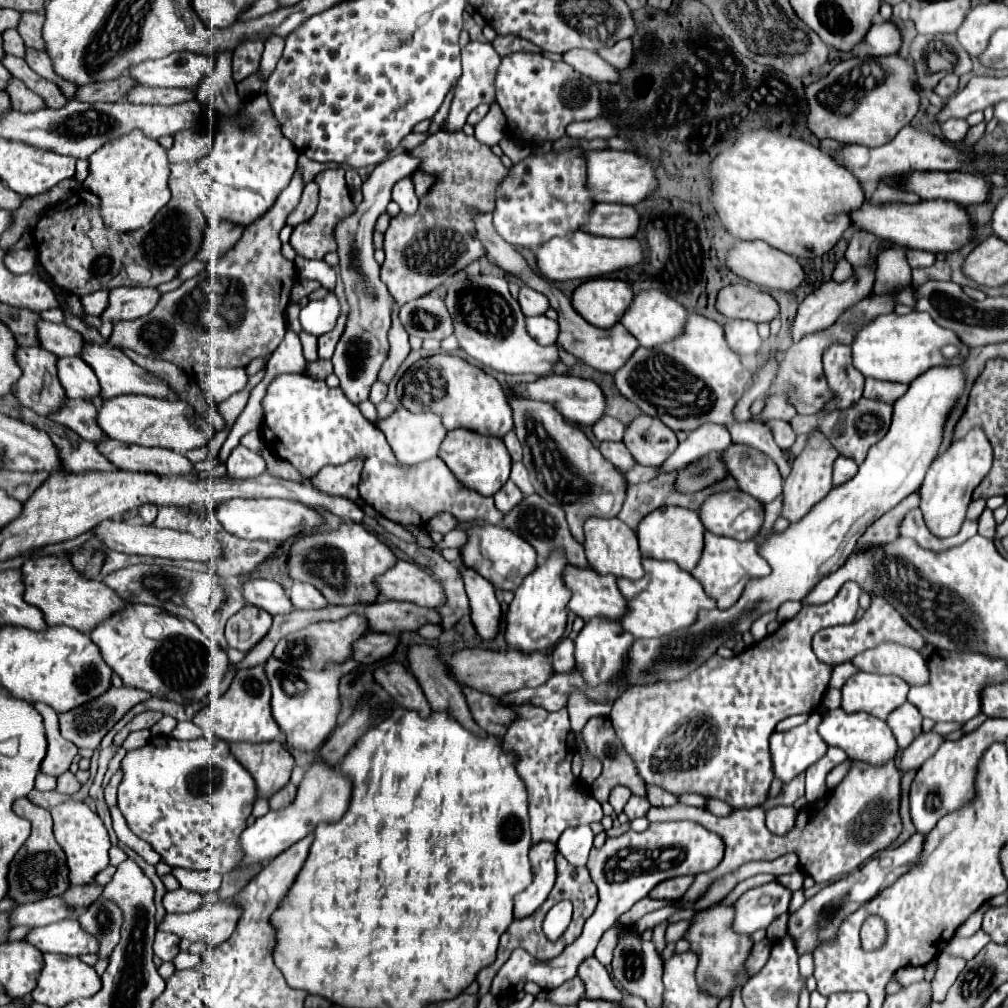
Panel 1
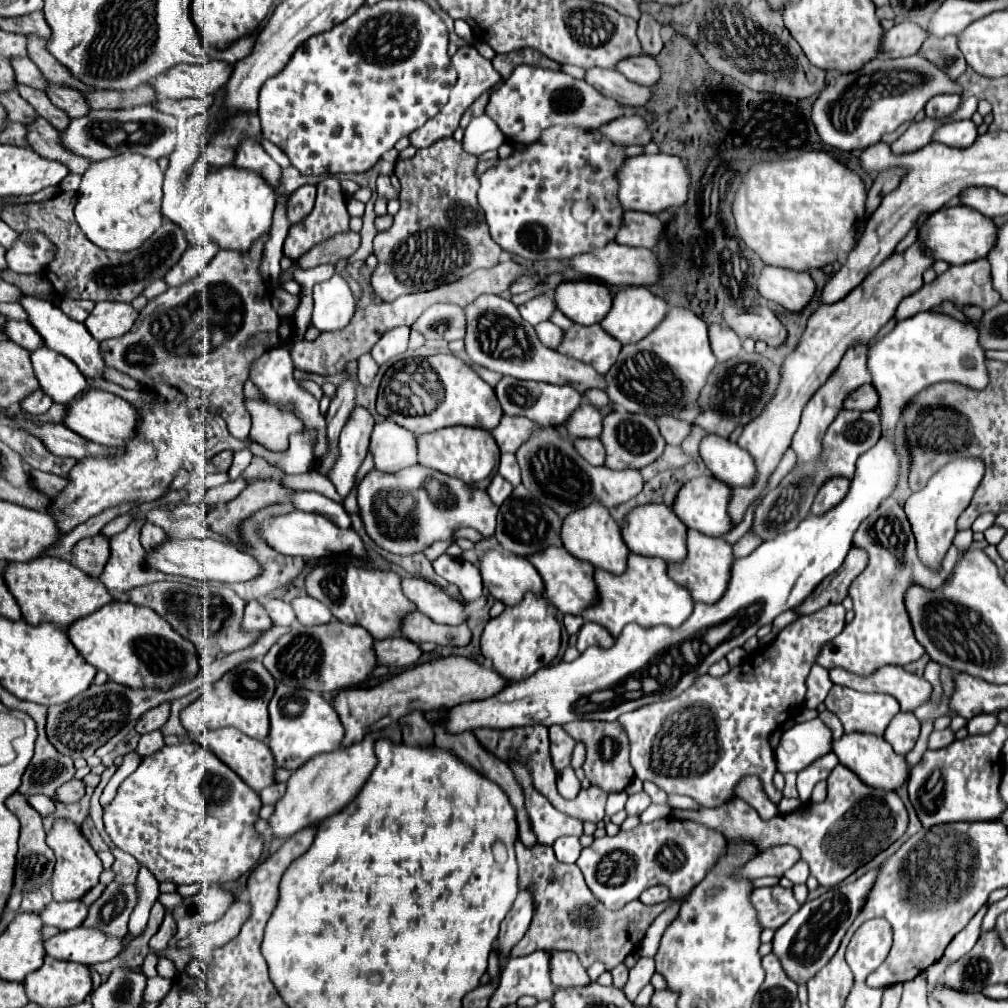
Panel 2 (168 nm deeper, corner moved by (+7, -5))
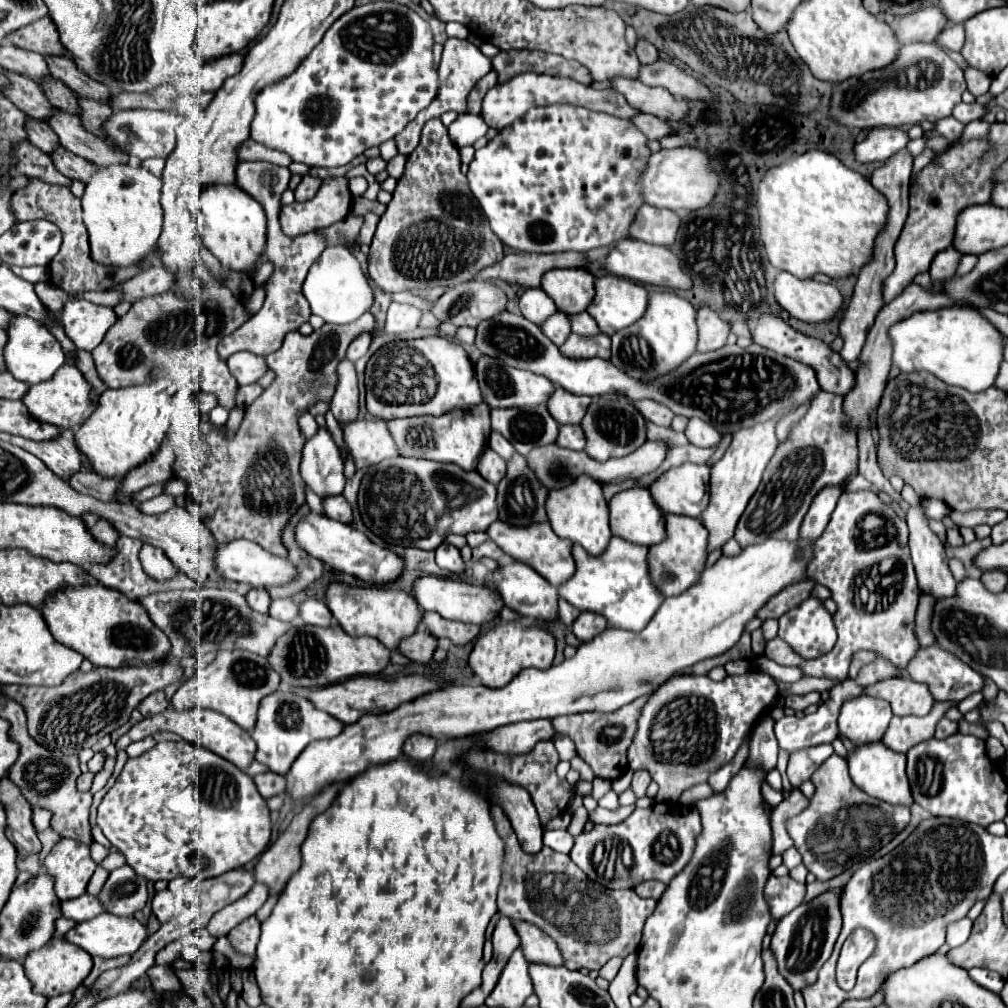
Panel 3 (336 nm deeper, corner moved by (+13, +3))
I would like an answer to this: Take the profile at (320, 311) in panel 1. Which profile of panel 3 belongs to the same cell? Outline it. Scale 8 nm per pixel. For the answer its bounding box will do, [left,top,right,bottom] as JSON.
[303,246,373,324]

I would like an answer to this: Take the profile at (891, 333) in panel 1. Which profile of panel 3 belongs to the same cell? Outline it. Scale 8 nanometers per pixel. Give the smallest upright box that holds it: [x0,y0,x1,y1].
[889,306,1003,392]

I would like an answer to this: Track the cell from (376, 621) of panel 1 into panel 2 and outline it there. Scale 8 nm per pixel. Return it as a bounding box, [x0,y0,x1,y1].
[401,612,471,646]

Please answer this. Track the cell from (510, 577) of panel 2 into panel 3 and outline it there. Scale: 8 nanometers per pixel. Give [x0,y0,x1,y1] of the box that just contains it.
[497,560,557,620]

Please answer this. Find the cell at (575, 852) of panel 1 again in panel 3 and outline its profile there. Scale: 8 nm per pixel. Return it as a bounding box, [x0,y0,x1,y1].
[543,830,573,854]

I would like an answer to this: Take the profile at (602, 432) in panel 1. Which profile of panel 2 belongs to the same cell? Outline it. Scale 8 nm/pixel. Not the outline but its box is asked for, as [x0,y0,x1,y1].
[565,402,603,438]

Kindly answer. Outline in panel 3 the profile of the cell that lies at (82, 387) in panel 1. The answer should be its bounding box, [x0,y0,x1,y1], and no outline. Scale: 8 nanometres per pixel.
[5,316,65,384]

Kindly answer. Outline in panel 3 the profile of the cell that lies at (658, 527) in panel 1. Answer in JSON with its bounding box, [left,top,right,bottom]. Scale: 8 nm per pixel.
[609,488,667,546]

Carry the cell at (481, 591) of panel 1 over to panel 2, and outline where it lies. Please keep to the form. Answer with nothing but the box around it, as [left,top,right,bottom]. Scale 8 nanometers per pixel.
[433,554,483,602]

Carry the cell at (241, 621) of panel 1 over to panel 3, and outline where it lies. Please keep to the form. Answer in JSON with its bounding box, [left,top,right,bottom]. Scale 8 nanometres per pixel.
[245,588,271,612]

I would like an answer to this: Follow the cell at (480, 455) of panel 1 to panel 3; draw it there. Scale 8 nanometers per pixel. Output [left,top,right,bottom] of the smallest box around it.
[389,404,491,470]

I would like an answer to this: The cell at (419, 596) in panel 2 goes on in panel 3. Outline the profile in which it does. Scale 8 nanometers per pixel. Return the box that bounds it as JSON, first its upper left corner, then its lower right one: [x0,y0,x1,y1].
[413,576,503,624]

